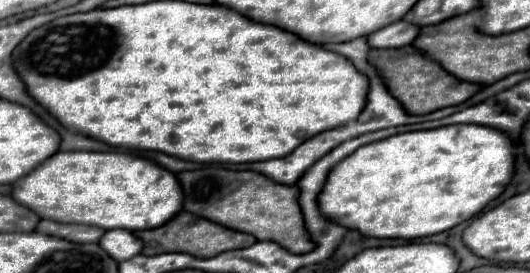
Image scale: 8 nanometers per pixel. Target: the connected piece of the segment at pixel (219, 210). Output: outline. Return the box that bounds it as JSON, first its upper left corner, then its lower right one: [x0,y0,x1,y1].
[177,167,315,253]

